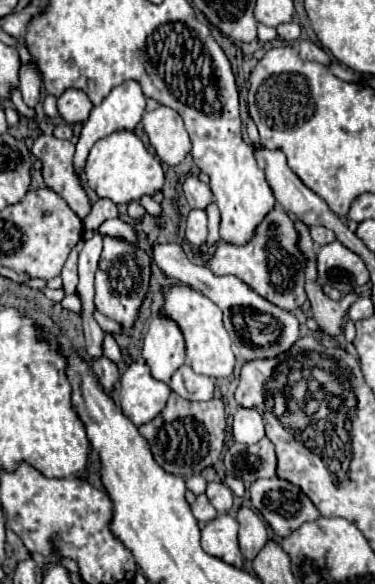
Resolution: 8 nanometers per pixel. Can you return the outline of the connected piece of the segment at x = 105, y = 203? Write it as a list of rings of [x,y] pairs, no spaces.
[[[99,198],[97,202],[93,202],[93,210],[91,214],[83,220],[83,226],[85,230],[93,230],[93,228],[99,228],[99,224],[107,218],[115,218],[117,216],[117,206],[111,202],[111,200],[103,200]]]

